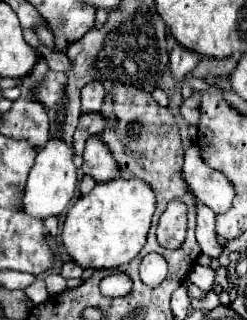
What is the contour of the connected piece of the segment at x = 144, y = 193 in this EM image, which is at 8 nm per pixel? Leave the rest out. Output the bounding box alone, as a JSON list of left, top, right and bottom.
[62,178,154,270]

